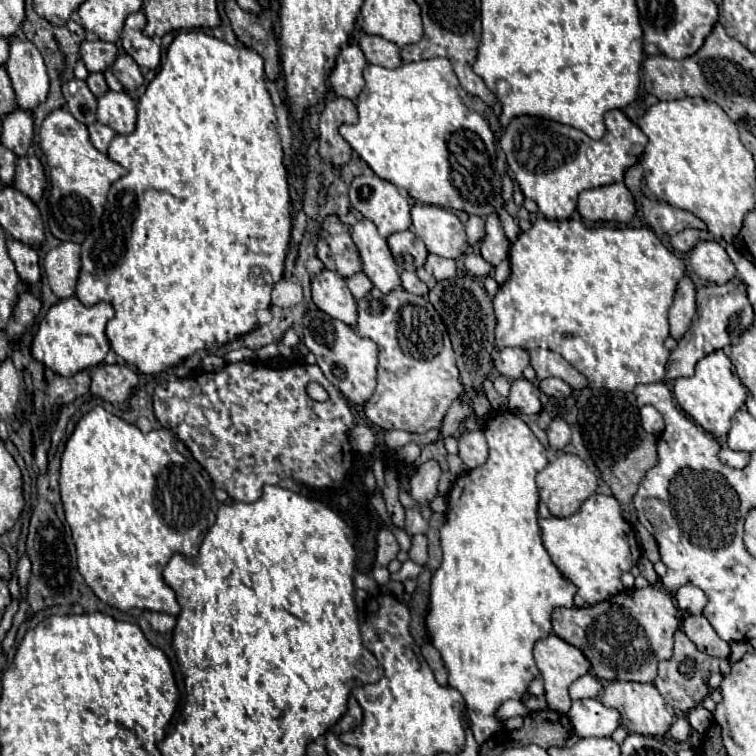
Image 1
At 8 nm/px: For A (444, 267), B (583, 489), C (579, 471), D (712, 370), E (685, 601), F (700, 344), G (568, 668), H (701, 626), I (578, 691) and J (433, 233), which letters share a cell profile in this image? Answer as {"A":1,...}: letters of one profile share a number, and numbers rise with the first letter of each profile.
{"A":1,"B":2,"C":2,"D":3,"E":4,"F":5,"G":6,"H":7,"I":8,"J":9}

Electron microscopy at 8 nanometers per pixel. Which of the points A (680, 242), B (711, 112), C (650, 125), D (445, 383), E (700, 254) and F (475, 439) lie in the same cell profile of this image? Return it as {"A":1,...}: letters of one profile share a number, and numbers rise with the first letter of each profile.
{"A":1,"B":2,"C":2,"D":3,"E":4,"F":5}

